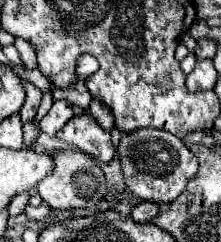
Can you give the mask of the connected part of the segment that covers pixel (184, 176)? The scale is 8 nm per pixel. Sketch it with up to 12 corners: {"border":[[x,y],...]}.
{"border":[[162,129],[124,133],[116,157],[128,191],[168,205],[198,171]]}

